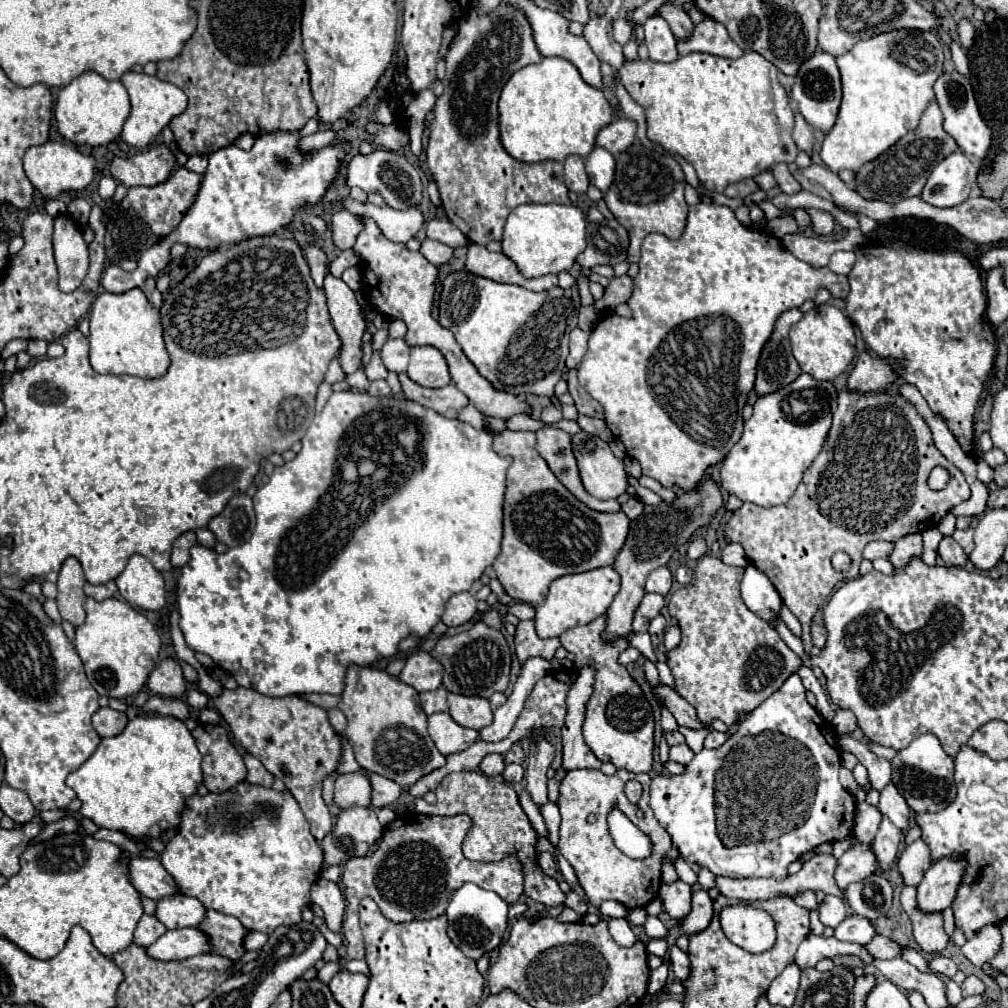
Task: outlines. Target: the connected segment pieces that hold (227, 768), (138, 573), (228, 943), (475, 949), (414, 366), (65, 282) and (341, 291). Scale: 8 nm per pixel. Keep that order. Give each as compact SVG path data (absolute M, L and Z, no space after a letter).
M199 723L191 735L203 755L203 785L211 793L229 791L237 783L245 781L247 769L243 757L229 741L229 733L223 725Z
M133 555L115 583L121 597L133 607L157 611L165 605L163 575L143 555Z
M209 909L203 923L199 923L197 929L203 931L211 939L209 953L227 957L231 961L237 961L243 957L247 929L241 925L239 919Z
M465 883L459 887L453 897L449 899L449 907L445 911L449 919L449 937L451 941L471 959L479 959L485 951L493 951L507 929L507 903L493 891L485 891L473 883Z
M413 347L407 375L421 387L437 389L451 383L445 357L435 347Z
M69 215L55 217L53 249L59 269L59 289L71 293L83 283L89 267L87 243L73 217Z
M333 275L325 277L325 295L333 327L343 343L339 349L341 369L345 375L351 375L361 367L361 335L365 331L361 307L355 293Z

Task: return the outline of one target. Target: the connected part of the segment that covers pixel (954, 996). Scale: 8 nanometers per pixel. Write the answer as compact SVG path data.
M939 975L939 979L945 983L945 995L947 995L949 1005L957 1005L957 1003L963 999L959 985L957 985L953 979L945 979L945 977L941 977L941 975Z

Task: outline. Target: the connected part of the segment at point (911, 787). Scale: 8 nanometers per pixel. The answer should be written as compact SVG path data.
M925 733L911 741L909 747L895 755L893 763L893 785L905 797L907 805L915 813L937 813L943 811L955 799L955 783L953 783L953 759L941 749L941 743L935 735Z

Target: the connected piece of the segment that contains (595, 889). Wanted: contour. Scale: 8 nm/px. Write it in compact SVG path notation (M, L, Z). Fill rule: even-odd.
M573 769L567 771L567 775L559 785L557 805L561 813L561 827L559 827L557 847L561 855L569 861L569 865L575 869L579 885L583 887L589 903L595 907L599 907L607 899L615 899L629 909L647 905L657 895L661 885L661 859L665 855L671 859L671 863L677 859L677 849L673 847L669 833L655 821L653 811L649 807L649 785L651 779L647 773L637 775L623 769L619 769L611 777L603 775L597 769ZM629 779L635 779L643 785L643 795L639 801L639 807L645 813L643 819L635 815L637 805L633 805L623 793L623 785ZM611 807L619 807L619 811L623 811L631 819L631 823L635 823L645 835L649 835L651 855L647 859L631 859L615 847L611 833L607 831L607 811L611 811ZM587 815L595 815L597 821L589 823Z

